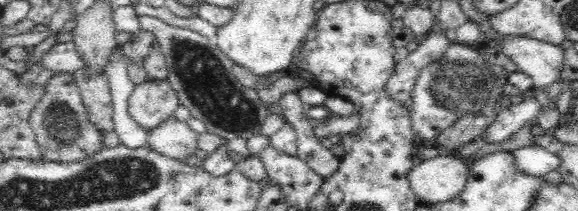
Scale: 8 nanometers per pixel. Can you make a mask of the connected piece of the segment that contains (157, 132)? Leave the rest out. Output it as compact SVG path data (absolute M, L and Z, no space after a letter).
M168 117L164 122L148 132L149 145L161 155L186 162L196 148L198 135L190 129L187 121Z

